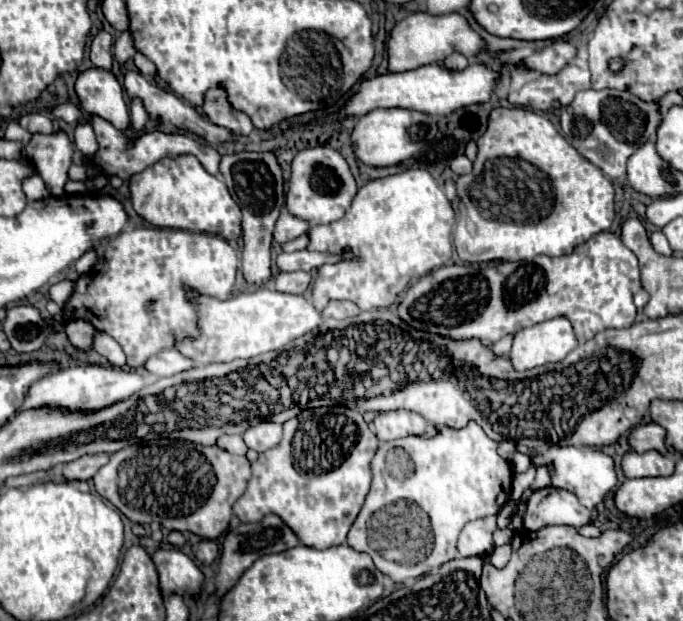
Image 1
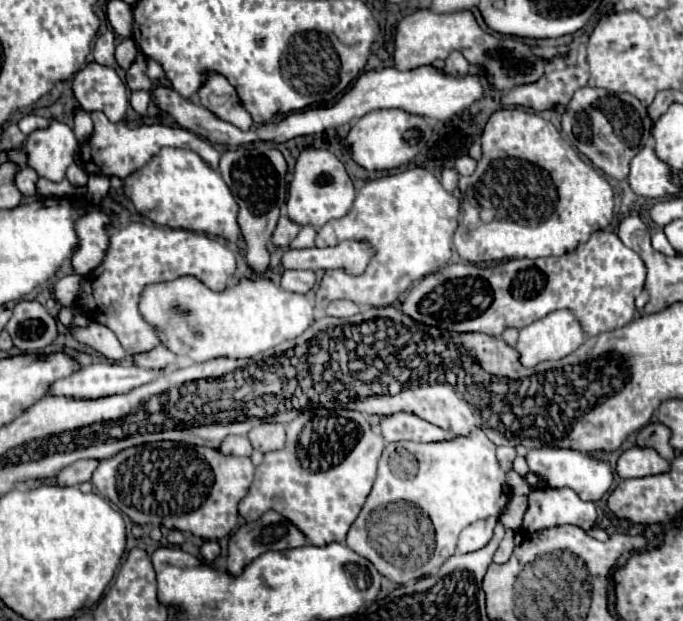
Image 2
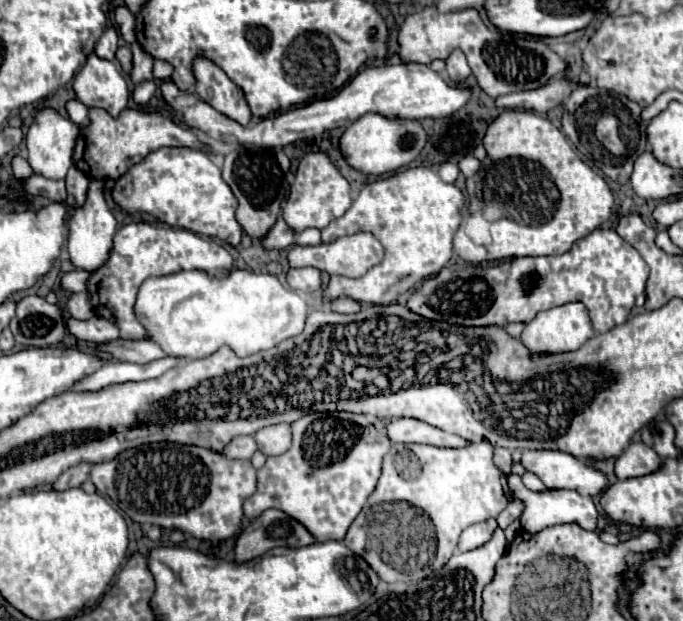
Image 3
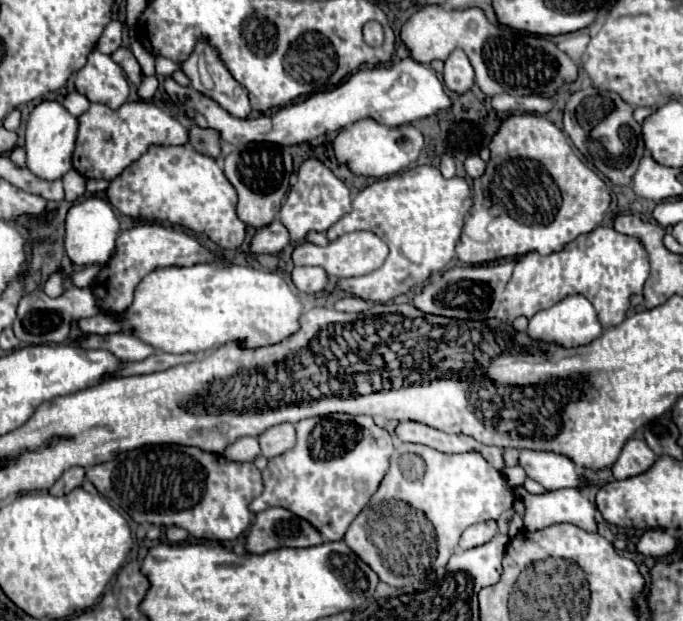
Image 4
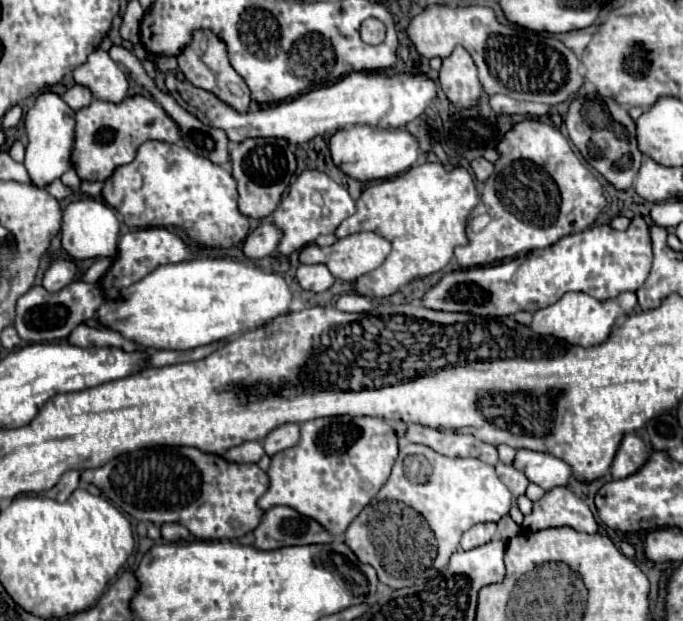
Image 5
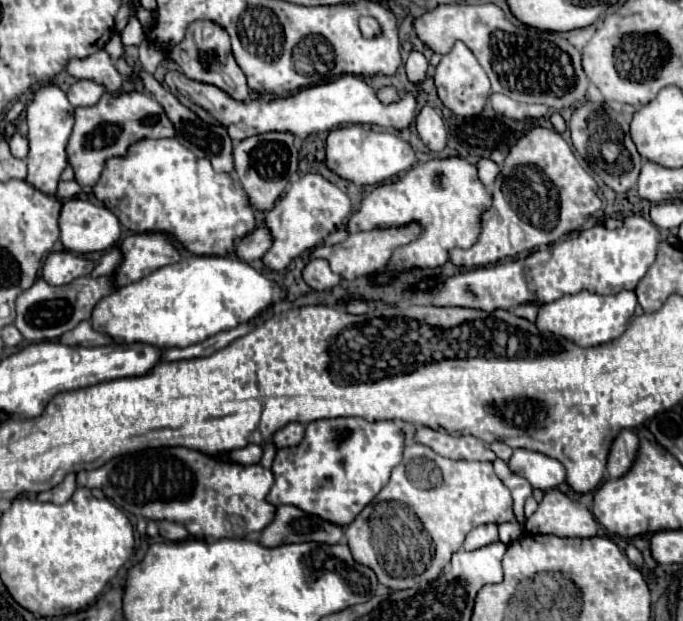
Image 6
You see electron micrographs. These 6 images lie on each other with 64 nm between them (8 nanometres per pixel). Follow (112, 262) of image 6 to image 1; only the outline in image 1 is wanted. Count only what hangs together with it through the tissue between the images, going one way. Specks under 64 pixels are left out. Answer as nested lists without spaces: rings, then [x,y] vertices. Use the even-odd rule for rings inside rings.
[[[62,280],[58,284],[52,284],[50,290],[48,290],[48,296],[50,300],[54,300],[58,306],[64,306],[66,300],[70,298],[72,294],[72,288],[74,288],[74,282],[68,282],[68,280]]]

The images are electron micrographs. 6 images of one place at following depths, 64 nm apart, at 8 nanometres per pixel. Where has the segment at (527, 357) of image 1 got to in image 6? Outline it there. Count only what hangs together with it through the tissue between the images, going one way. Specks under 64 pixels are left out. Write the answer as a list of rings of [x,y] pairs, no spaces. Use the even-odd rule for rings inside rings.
[[[586,290],[578,294],[566,294],[548,306],[540,306],[536,316],[536,328],[540,332],[552,332],[556,336],[564,336],[578,346],[600,346],[614,338],[618,338],[636,310],[636,294],[632,290],[622,290],[612,296],[588,294]]]

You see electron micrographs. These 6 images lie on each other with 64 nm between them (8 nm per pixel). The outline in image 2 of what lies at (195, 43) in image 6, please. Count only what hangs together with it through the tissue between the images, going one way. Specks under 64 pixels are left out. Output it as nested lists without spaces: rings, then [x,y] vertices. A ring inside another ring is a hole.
[[[220,74],[208,76],[206,84],[198,92],[200,104],[210,110],[214,116],[218,116],[224,122],[234,124],[240,130],[250,130],[252,128],[252,118],[240,104],[234,88],[228,84],[228,80]]]

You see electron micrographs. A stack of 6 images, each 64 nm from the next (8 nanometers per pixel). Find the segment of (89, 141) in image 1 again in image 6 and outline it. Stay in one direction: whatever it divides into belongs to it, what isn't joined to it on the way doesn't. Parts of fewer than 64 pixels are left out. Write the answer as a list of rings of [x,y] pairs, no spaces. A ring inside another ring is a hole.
[[[78,80],[70,86],[70,90],[66,92],[68,102],[78,108],[78,106],[92,106],[100,100],[100,96],[104,94],[104,88],[96,82],[88,82],[88,80]]]

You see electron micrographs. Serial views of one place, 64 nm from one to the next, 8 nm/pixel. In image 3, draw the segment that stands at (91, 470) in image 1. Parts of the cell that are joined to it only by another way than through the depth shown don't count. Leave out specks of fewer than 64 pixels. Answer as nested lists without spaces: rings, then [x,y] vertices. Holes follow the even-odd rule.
[[[80,462],[80,464],[68,468],[66,472],[62,472],[62,474],[58,476],[58,480],[52,484],[52,488],[54,488],[54,490],[76,488],[76,486],[80,486],[82,482],[88,480],[90,470],[92,470],[92,464],[88,464],[88,462]]]

